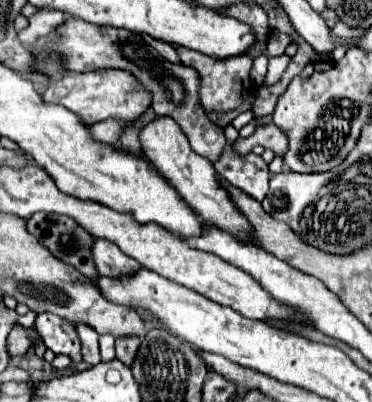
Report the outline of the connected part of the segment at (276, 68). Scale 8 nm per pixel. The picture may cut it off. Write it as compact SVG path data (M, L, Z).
M280 55L280 57L270 57L268 61L268 73L266 73L266 79L264 79L264 85L274 85L276 83L276 77L282 77L286 65L290 63L290 57L288 55Z

